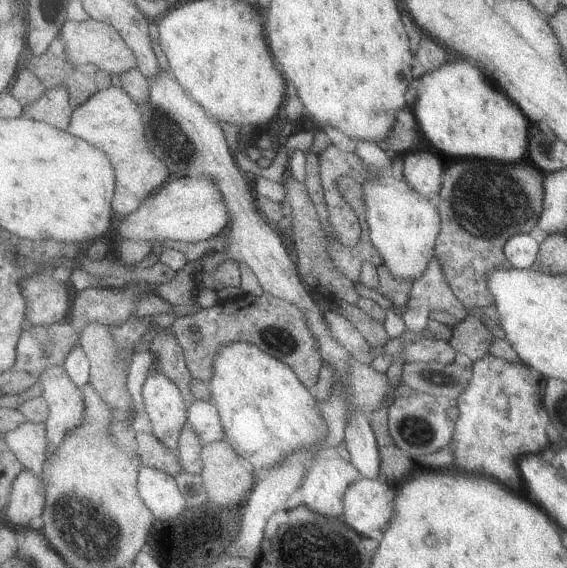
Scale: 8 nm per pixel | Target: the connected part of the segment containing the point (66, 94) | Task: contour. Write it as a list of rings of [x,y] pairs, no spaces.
[[[53,87],[39,101],[25,109],[25,115],[35,121],[51,123],[61,131],[69,131],[75,107],[71,105],[71,91],[67,87]]]

